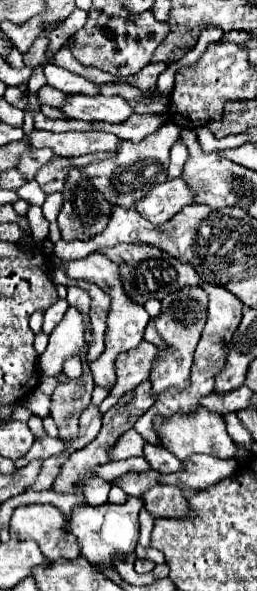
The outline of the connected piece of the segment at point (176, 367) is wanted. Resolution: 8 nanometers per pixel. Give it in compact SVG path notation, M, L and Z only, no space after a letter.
M185 287L179 289L171 295L167 295L163 301L161 313L149 321L147 331L145 331L145 341L151 341L155 345L167 343L167 355L155 363L155 371L151 371L151 385L153 385L153 399L157 401L159 395L167 389L187 389L191 385L191 363L193 363L193 353L199 343L205 317L207 317L207 293L201 287Z

